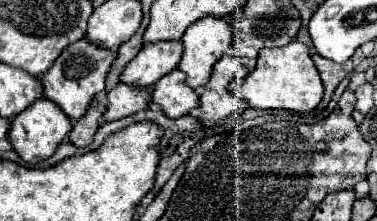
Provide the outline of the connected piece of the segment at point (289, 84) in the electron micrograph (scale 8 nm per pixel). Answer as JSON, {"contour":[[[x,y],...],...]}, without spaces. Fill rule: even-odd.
{"contour":[[[292,41],[278,49],[262,49],[258,55],[258,67],[246,79],[242,79],[242,83],[232,83],[232,89],[242,95],[250,107],[288,109],[294,113],[314,111],[324,95],[320,73],[308,53],[308,47],[300,41]]]}

